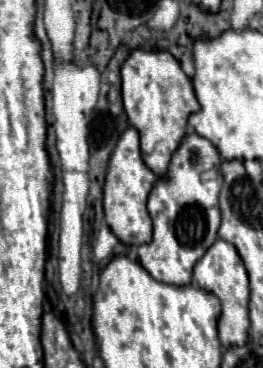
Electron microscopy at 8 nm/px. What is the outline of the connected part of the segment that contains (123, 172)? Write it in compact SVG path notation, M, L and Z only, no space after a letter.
M128 127L118 139L118 145L110 155L110 165L104 183L106 223L112 229L112 233L120 239L120 243L130 247L140 247L142 243L152 241L152 219L146 211L146 201L156 179L158 177L142 161L138 131L134 127Z

